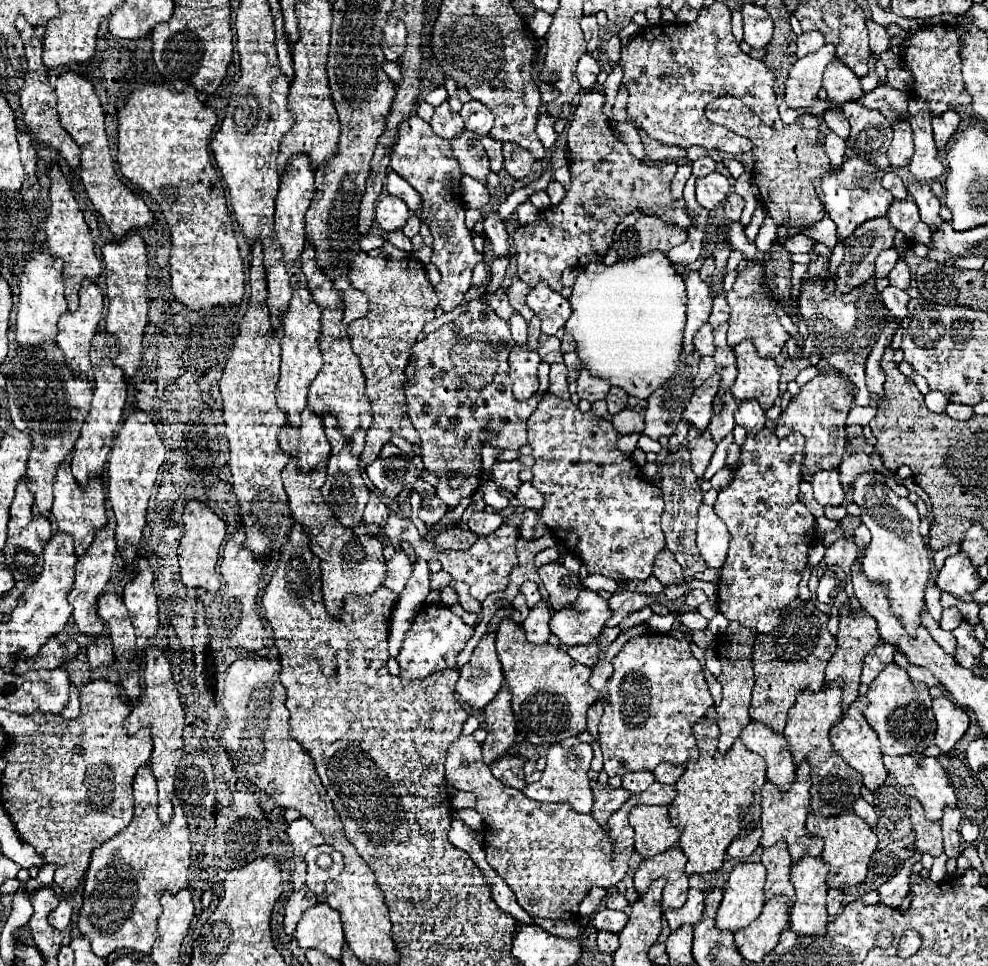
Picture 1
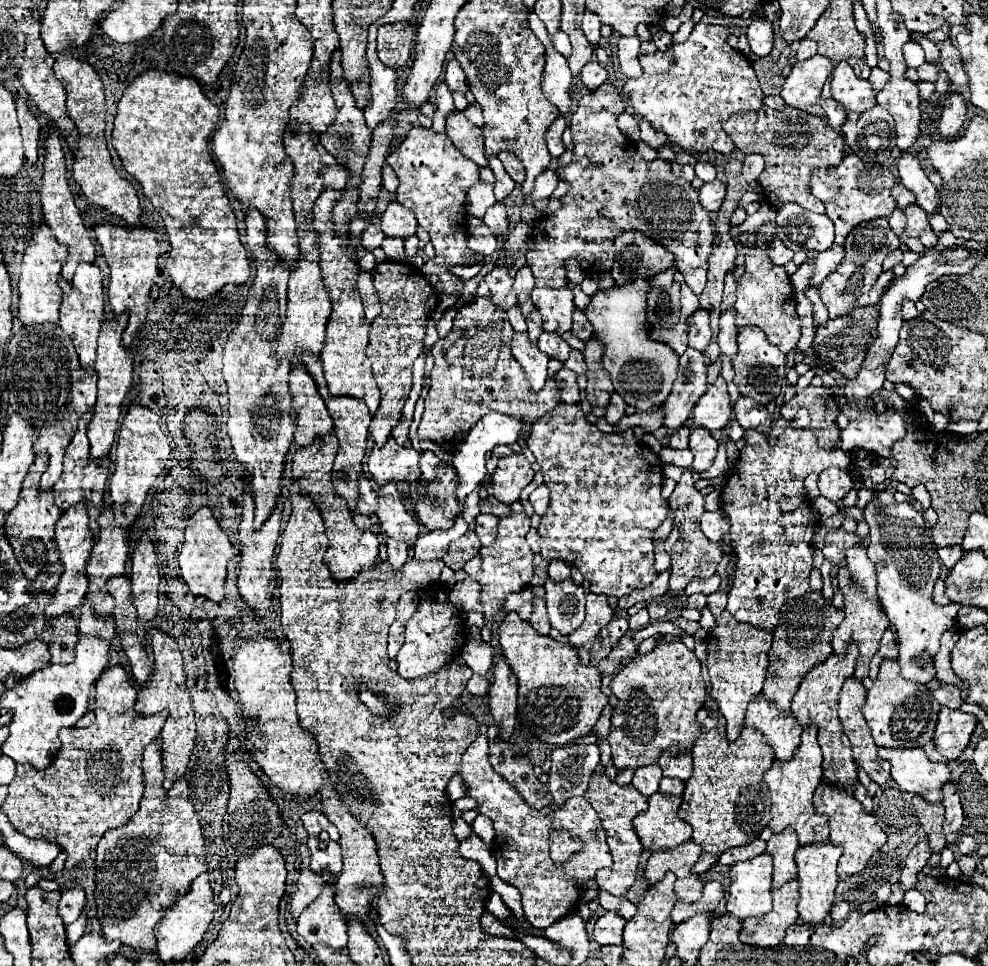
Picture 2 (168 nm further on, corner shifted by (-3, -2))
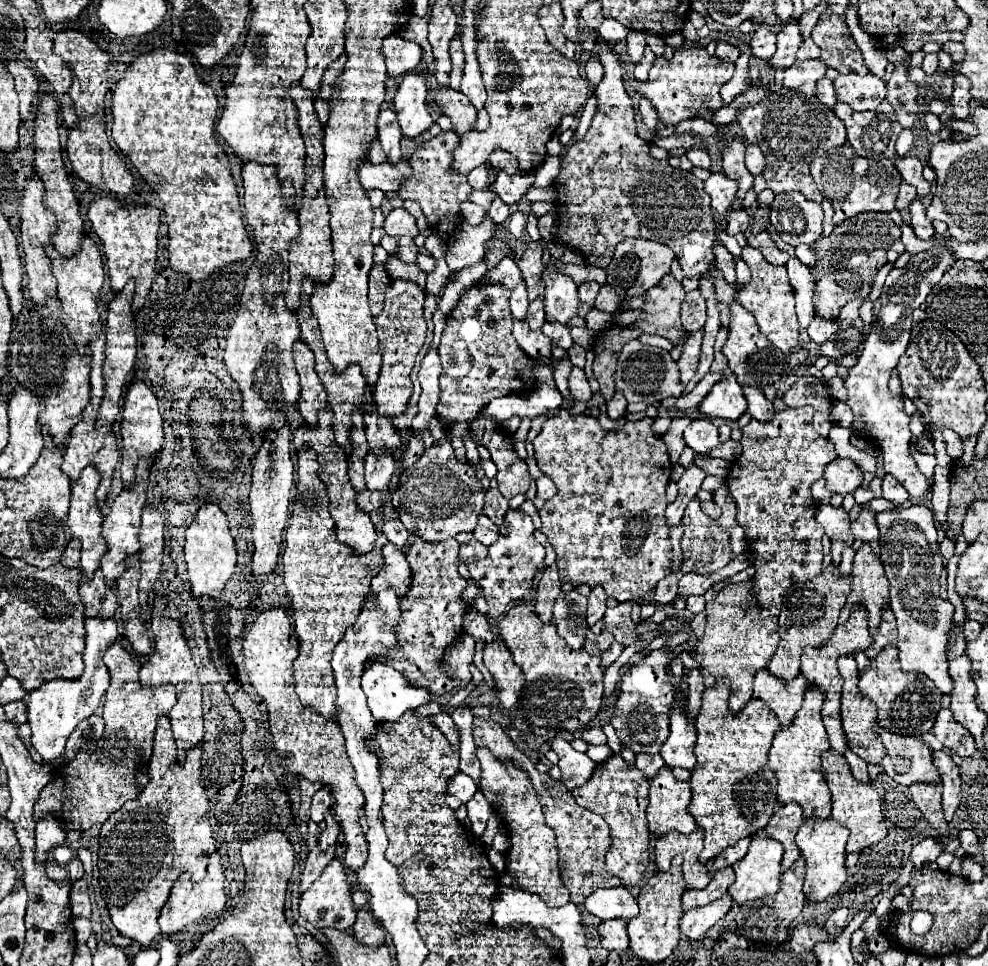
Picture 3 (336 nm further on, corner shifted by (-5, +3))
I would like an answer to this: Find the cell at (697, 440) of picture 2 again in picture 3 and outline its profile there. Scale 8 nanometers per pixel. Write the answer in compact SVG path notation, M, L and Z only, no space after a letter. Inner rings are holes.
M706 418L692 420L690 426L684 430L684 440L698 454L708 454L710 450L720 446L718 428Z

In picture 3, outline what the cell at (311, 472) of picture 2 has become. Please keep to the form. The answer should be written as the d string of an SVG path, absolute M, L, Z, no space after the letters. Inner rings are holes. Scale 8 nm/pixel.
M322 414L316 428L302 426L294 434L294 446L296 446L296 450L308 446L318 456L318 464L320 464L318 476L326 484L326 490L328 490L328 496L330 496L330 516L334 520L336 540L340 540L342 544L350 546L354 550L354 554L366 554L366 552L370 552L374 548L376 530L374 530L374 524L372 524L370 516L364 514L364 512L360 512L358 506L356 506L356 492L354 492L354 488L350 484L348 474L346 474L348 472L346 454L344 454L344 450L340 450L340 446L336 446L336 442L334 442L334 430L332 430L330 424L332 424L332 416L324 418L324 414Z

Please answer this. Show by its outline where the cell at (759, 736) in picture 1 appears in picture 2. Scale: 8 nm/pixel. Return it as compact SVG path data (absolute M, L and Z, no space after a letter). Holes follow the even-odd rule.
M762 693L752 697L750 701L746 711L746 725L756 727L768 739L778 761L790 759L790 755L794 755L794 749L800 743L802 727L798 725L796 717L790 711L780 711Z

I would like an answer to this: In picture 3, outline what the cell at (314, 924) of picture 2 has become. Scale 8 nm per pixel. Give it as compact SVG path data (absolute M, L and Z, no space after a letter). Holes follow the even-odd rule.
M332 860L320 878L306 890L300 898L300 916L312 924L312 928L336 928L340 932L352 932L352 924L356 920L352 896L350 896L350 884L346 880L346 868L340 860Z

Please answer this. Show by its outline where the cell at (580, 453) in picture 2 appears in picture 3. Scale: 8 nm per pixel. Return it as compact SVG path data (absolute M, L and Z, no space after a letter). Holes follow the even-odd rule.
M566 408L546 418L540 434L534 438L538 468L552 478L558 492L546 500L538 512L542 518L540 532L556 550L556 564L562 582L604 586L608 598L626 602L640 598L670 574L670 530L664 520L666 486L670 482L670 456L662 436L648 424L648 417L636 422L627 420L619 430L602 430L596 418L570 414Z

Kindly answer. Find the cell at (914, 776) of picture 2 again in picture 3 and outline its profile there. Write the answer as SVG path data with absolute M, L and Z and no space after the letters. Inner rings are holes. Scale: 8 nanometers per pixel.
M878 726L878 736L886 746L886 760L882 760L882 766L890 776L902 784L912 786L916 782L924 784L938 784L939 772L936 772L932 764L932 750L922 742L918 736L898 736Z

